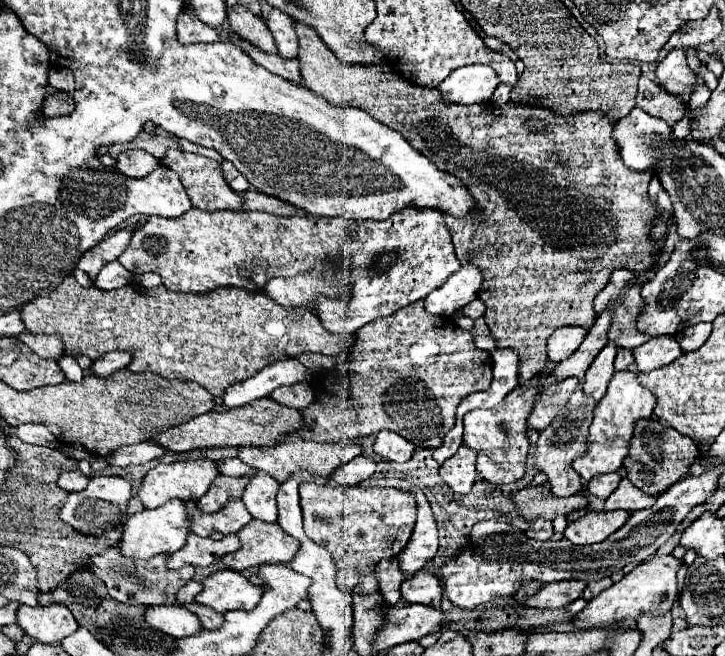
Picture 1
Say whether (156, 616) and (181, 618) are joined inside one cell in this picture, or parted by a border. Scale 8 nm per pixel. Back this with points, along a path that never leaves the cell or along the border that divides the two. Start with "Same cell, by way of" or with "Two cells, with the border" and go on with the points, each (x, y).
Same cell, by way of (169, 617)

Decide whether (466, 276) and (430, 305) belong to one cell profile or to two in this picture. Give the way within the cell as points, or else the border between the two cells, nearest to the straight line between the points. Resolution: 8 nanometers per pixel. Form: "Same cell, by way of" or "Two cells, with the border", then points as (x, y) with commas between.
Same cell, by way of (432, 307)

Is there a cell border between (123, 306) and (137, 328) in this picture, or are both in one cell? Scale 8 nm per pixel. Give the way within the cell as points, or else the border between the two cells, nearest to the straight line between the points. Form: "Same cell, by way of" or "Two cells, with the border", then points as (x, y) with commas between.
Same cell, by way of (131, 324)

